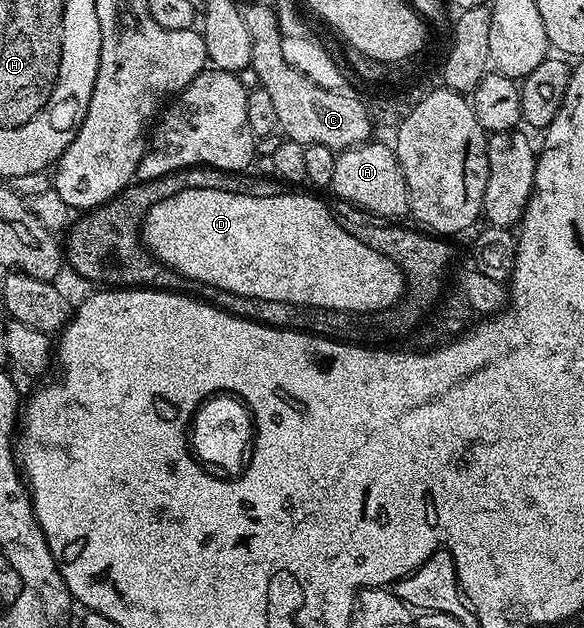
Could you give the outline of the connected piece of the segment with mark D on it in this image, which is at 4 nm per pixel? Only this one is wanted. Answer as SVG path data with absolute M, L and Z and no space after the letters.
M190 188L178 192L172 198L162 200L149 208L148 214L142 223L142 241L148 247L149 252L152 253L153 258L158 259L164 266L169 266L175 274L179 274L181 278L189 283L200 282L201 287L213 286L217 292L224 293L225 290L228 294L237 294L237 299L240 300L257 298L267 303L285 302L295 306L317 306L318 308L330 308L331 310L348 310L351 314L375 314L377 312L391 311L406 294L404 273L401 272L399 265L391 262L387 254L362 244L362 240L358 240L352 235L349 227L338 224L338 220L332 215L327 201L325 203L319 202L318 199L311 198L308 194L291 194L291 192L283 194L235 194L234 192L215 190L214 188Z

